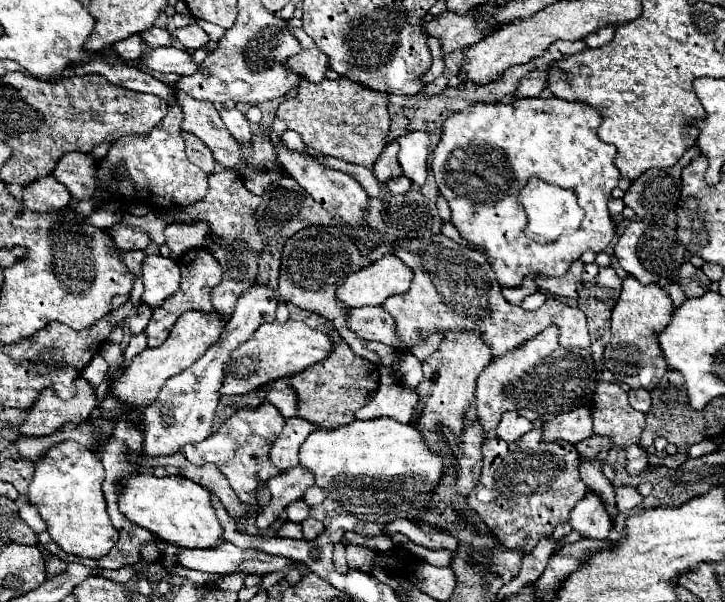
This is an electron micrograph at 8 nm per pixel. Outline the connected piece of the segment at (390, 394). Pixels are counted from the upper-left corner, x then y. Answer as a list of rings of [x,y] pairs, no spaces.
[[[402,383],[390,386],[380,385],[373,401],[357,411],[357,419],[373,419],[373,417],[391,417],[401,423],[407,423],[417,405],[417,397],[413,391]]]

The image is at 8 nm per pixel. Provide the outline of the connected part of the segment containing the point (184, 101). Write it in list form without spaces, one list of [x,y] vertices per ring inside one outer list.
[[[173,87],[173,91],[175,91],[175,101],[177,101],[177,105],[183,109],[181,129],[187,131],[187,133],[193,133],[195,137],[199,137],[199,139],[201,139],[201,141],[211,149],[215,161],[219,161],[225,169],[235,167],[235,165],[239,163],[239,157],[241,157],[241,155],[239,155],[239,147],[237,147],[237,141],[229,135],[225,123],[221,121],[219,111],[215,109],[215,105],[209,103],[209,101],[195,101],[193,97],[185,95],[183,91],[177,91],[175,87]]]

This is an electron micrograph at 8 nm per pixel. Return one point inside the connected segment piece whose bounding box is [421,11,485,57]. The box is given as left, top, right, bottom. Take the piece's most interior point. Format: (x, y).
(455, 32)

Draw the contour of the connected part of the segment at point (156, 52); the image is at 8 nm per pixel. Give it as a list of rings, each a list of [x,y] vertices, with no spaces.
[[[155,47],[147,57],[137,59],[137,65],[145,65],[155,73],[179,75],[193,75],[199,69],[187,51],[181,51],[177,47]]]

